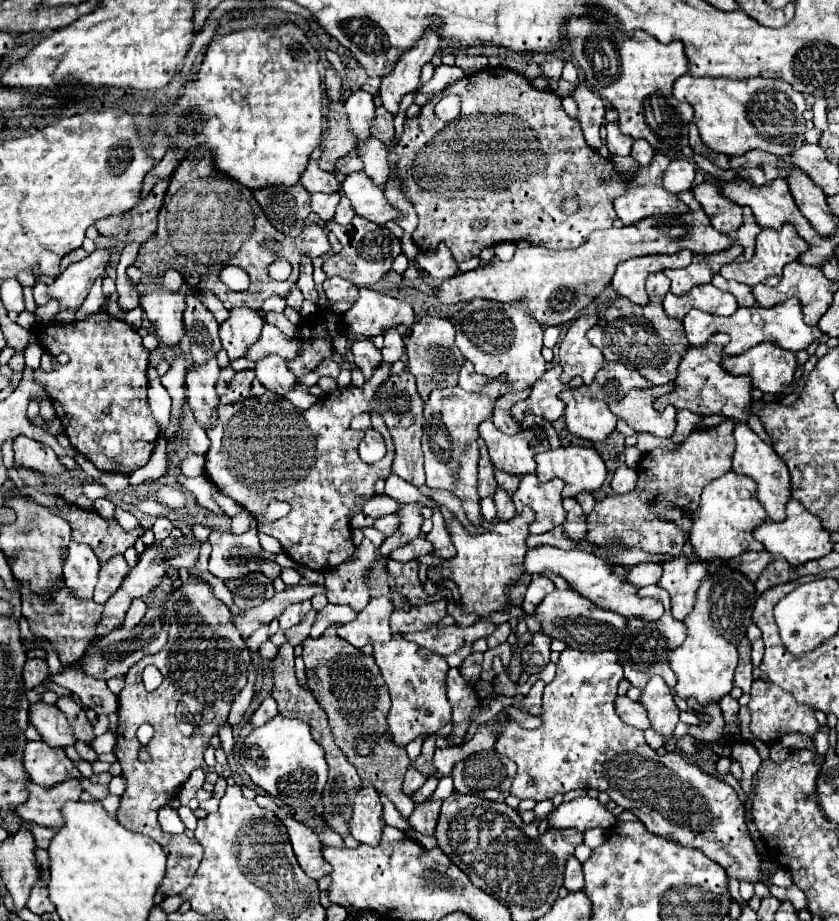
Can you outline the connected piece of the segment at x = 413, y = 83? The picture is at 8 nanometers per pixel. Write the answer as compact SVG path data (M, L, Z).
M428 31L414 49L406 51L398 59L392 73L388 77L382 77L380 95L388 113L396 115L402 97L414 93L420 87L420 69L424 63L428 63L434 57L438 45L440 45L440 37L434 31Z

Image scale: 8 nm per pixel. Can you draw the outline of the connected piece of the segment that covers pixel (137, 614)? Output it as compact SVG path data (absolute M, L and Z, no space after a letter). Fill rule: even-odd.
M134 599L134 601L132 601L132 605L130 605L130 609L128 609L128 615L126 615L124 627L126 627L126 629L136 627L136 623L140 623L140 621L142 621L142 617L144 617L146 609L148 609L148 607L146 607L146 603L144 603L142 599Z

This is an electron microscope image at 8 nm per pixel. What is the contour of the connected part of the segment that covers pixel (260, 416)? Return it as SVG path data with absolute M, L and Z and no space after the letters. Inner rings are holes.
M382 363L382 367L374 371L372 379L364 387L336 389L334 393L328 393L322 399L318 399L306 411L300 411L288 399L266 391L262 397L248 397L242 403L220 405L216 427L206 431L206 435L212 441L210 451L206 455L206 475L220 491L224 491L230 499L240 503L246 511L250 511L258 519L266 513L266 507L272 499L288 501L292 505L288 517L282 517L274 523L264 523L258 527L258 531L278 539L284 553L288 553L298 565L308 565L316 571L326 571L326 567L332 569L340 565L340 561L346 561L356 549L352 543L350 519L352 515L360 513L360 505L364 505L364 497L374 495L376 479L378 477L386 479L390 475L390 465L394 459L394 443L388 433L388 427L384 425L382 417L376 413L374 429L382 433L388 451L378 463L368 465L358 457L358 445L364 439L364 431L354 431L350 427L350 421L352 417L372 409L376 389L388 377L390 377L390 365Z

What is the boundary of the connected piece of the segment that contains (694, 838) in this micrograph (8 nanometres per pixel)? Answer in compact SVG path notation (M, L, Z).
M566 647L558 659L558 673L552 683L544 687L542 697L542 727L528 731L518 727L516 721L506 719L502 723L502 733L496 741L496 751L506 755L518 765L518 773L512 783L512 795L520 799L544 801L552 799L556 793L568 793L572 789L598 789L612 797L616 805L622 805L646 825L646 829L658 837L676 841L678 845L700 849L710 859L720 863L728 877L748 883L770 883L762 873L760 855L750 839L748 827L744 825L744 805L738 799L736 791L726 783L704 773L700 767L688 763L680 753L658 755L644 739L644 731L624 725L620 721L614 703L618 697L618 683L622 681L622 667L618 663L616 651L602 653L582 653L572 647Z

